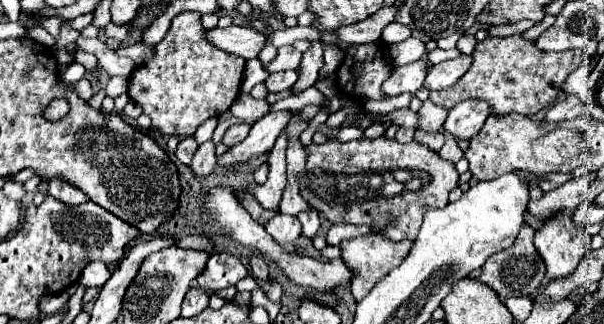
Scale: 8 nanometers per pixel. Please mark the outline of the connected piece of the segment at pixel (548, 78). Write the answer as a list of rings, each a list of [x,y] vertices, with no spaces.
[[[523,35],[511,37],[487,37],[485,41],[477,43],[473,53],[473,65],[465,77],[461,77],[453,87],[443,91],[431,91],[429,99],[437,105],[451,109],[453,105],[465,99],[483,99],[491,105],[493,115],[535,115],[541,109],[549,107],[567,79],[581,65],[581,57],[585,53],[579,51],[561,51],[561,53],[545,53],[535,47],[533,41],[527,41]]]

